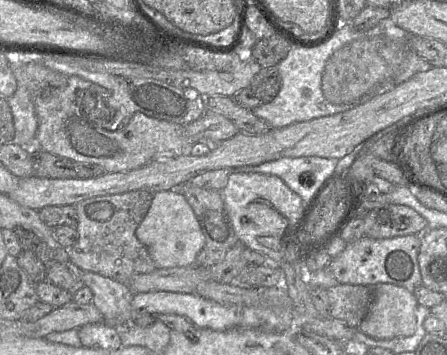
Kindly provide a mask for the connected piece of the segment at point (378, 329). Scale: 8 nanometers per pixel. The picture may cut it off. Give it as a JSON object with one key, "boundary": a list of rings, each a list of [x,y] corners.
{"boundary":[[[378,283],[372,286],[372,302],[358,329],[376,339],[411,336],[416,331],[417,306],[418,301],[410,290],[390,283]]]}

